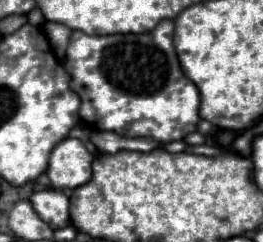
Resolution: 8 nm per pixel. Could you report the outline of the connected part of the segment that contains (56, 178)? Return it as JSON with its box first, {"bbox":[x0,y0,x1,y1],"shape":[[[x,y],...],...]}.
{"bbox":[48,139,92,189],"shape":[[[64,139],[60,141],[52,155],[48,177],[54,187],[58,189],[76,189],[90,181],[92,177],[92,155],[84,147],[80,139]]]}

